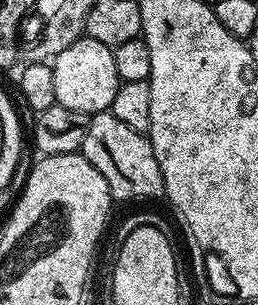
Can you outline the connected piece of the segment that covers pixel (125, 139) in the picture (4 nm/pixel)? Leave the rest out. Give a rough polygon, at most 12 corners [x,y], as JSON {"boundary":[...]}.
{"boundary":[[89,117],[85,156],[114,201],[164,193],[148,135]]}

